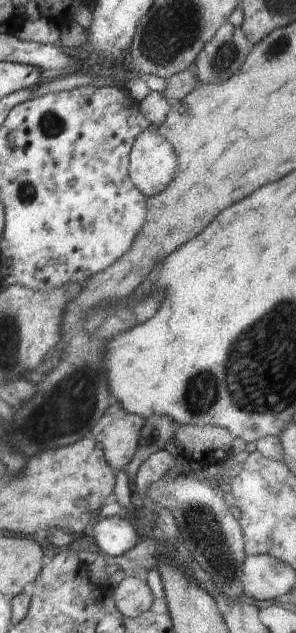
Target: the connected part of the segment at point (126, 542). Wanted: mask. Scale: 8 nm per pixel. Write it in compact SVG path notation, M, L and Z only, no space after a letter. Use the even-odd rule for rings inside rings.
M118 516L102 520L96 518L91 529L91 536L98 547L102 549L102 555L109 555L111 557L126 553L145 534L133 521L128 521Z

